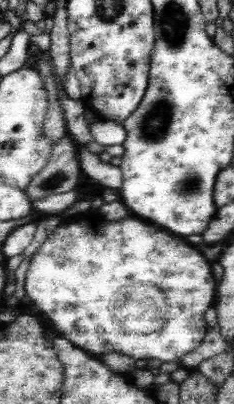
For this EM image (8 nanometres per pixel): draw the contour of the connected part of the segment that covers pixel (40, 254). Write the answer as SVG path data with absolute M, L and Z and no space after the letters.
M99 213L89 215L81 214L70 221L64 220L44 241L33 258L29 269L26 272L26 280L24 282L24 291L29 295L34 307L38 311L42 311L46 317L49 317L55 325L55 329L59 329L62 337L71 341L71 343L82 351L87 351L88 355L99 357L103 351L119 351L123 355L135 357L135 359L161 359L163 362L179 363L183 355L187 355L189 351L193 351L201 345L205 335L205 329L209 327L205 325L203 313L205 309L209 309L213 305L213 299L217 298L218 280L213 276L209 260L201 255L201 251L195 251L193 247L189 247L185 240L173 239L173 235L167 235L163 231L159 231L157 227L145 225L139 219L123 219L119 223L105 223Z

